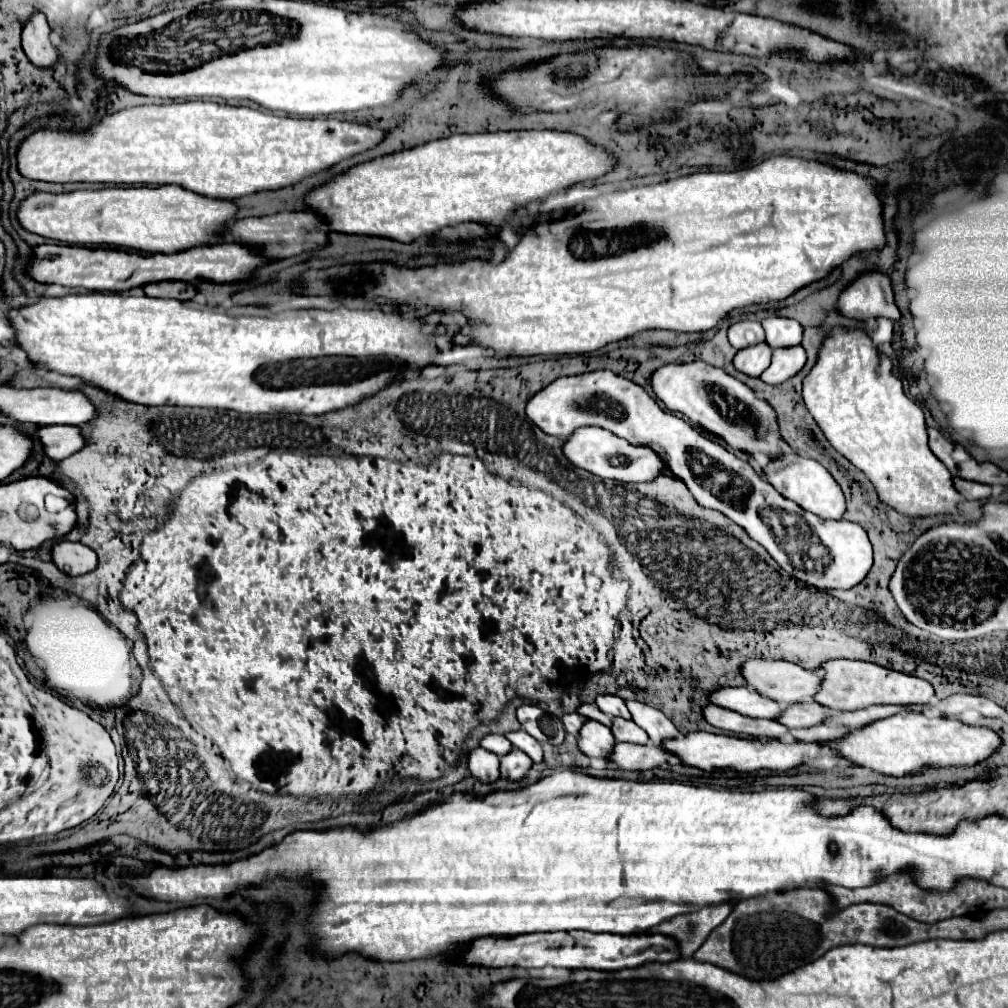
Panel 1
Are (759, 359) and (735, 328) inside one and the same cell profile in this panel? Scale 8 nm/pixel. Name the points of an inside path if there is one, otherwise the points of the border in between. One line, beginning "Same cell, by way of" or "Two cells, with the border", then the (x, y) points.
Two cells, with the border (734, 351), (745, 349), (746, 347), (757, 345), (758, 343), (765, 341)

